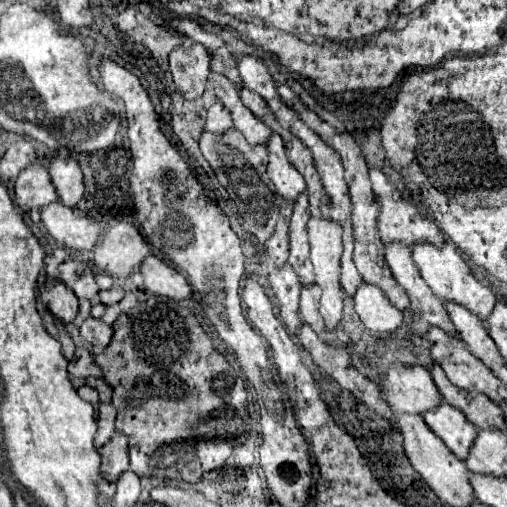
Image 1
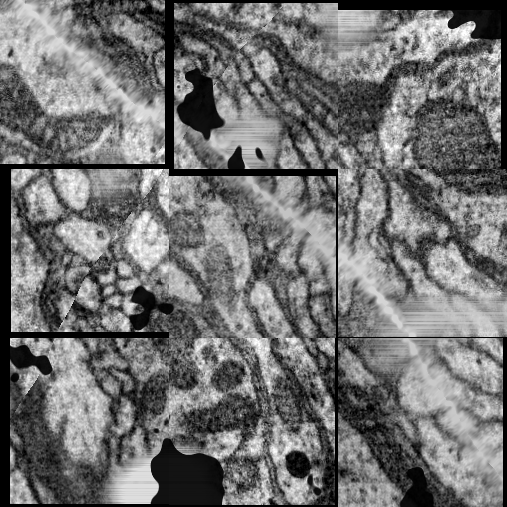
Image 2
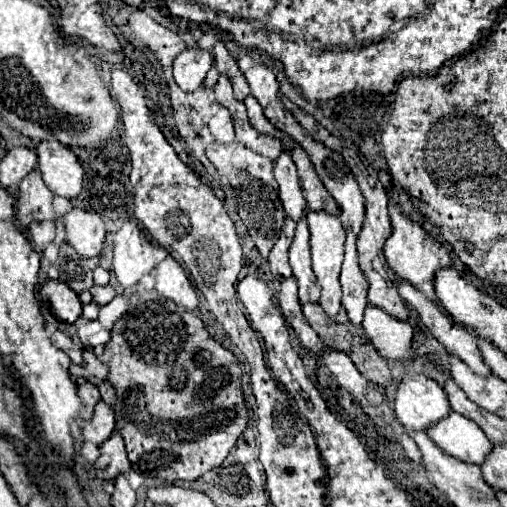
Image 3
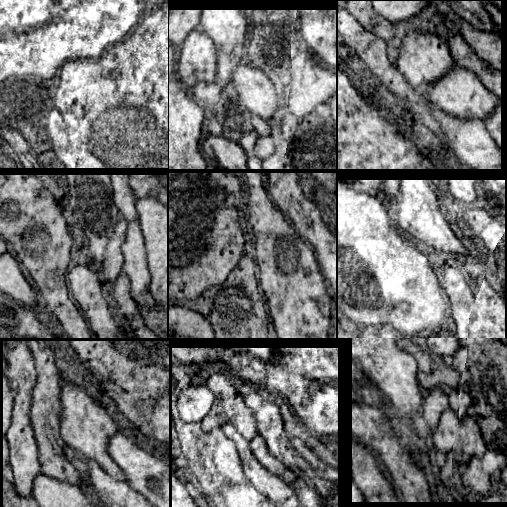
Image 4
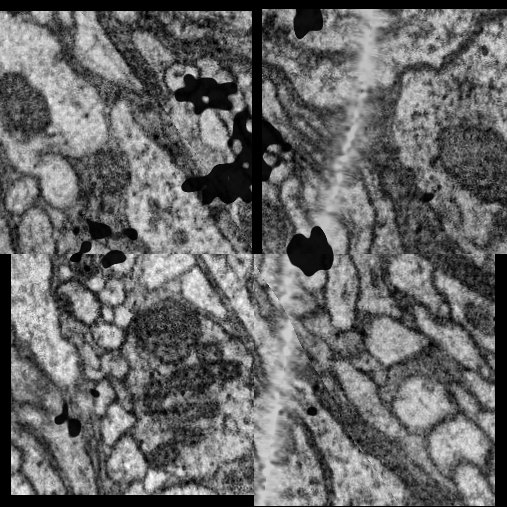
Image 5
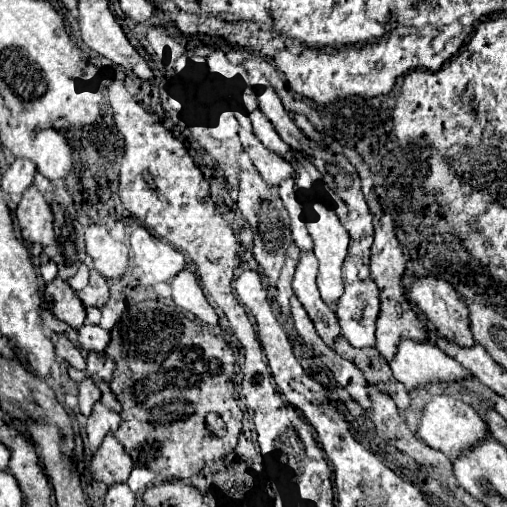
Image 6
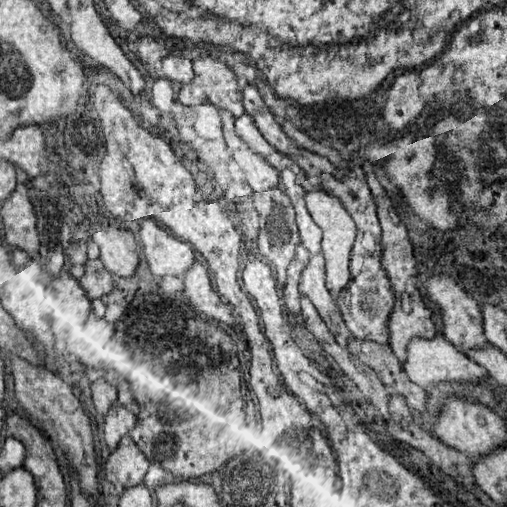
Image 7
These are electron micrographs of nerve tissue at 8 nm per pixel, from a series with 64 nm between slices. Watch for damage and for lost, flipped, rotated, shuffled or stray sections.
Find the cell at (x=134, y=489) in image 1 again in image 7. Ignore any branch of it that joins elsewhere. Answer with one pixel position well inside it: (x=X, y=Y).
(x=136, y=502)

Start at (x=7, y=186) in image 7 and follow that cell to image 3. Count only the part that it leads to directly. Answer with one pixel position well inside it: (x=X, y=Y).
(x=18, y=163)

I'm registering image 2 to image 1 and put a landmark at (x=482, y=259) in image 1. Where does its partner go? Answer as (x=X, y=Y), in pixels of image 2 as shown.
(x=483, y=242)

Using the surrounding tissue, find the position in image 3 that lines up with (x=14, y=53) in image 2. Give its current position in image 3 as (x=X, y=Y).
(x=21, y=44)

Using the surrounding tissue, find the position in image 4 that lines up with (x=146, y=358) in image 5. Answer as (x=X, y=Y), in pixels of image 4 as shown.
(x=485, y=339)

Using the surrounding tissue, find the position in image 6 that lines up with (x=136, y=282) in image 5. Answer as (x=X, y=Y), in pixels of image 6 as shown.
(x=121, y=282)

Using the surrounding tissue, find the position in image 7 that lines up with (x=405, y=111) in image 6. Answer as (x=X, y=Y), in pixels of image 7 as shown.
(x=389, y=112)

